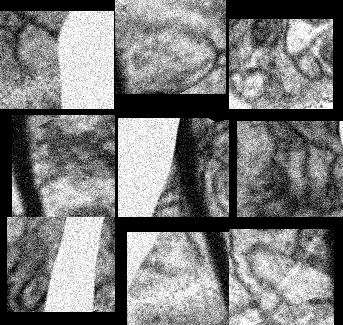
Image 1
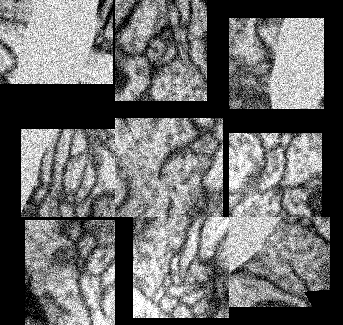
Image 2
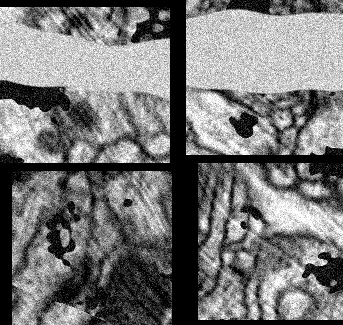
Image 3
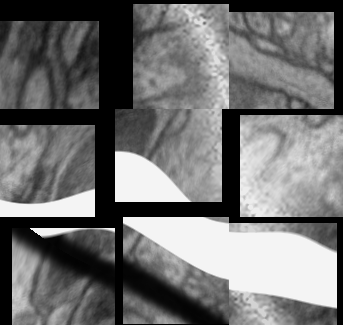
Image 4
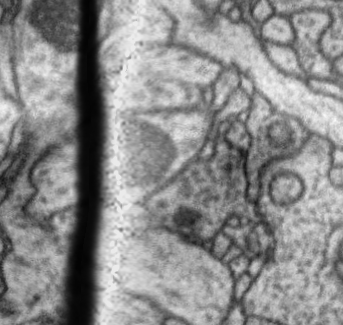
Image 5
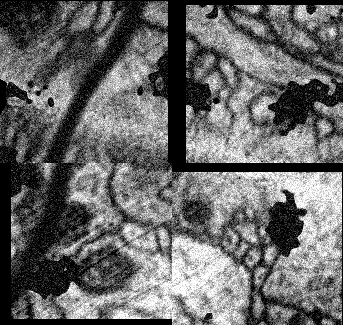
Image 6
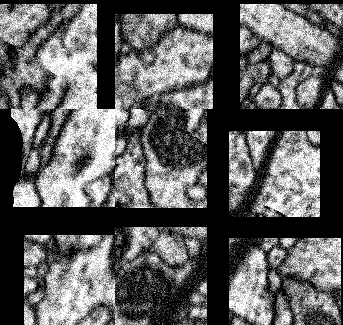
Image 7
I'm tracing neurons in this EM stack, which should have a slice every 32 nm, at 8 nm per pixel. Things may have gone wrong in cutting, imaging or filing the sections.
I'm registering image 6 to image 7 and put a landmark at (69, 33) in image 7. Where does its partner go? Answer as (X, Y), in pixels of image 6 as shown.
(76, 66)

